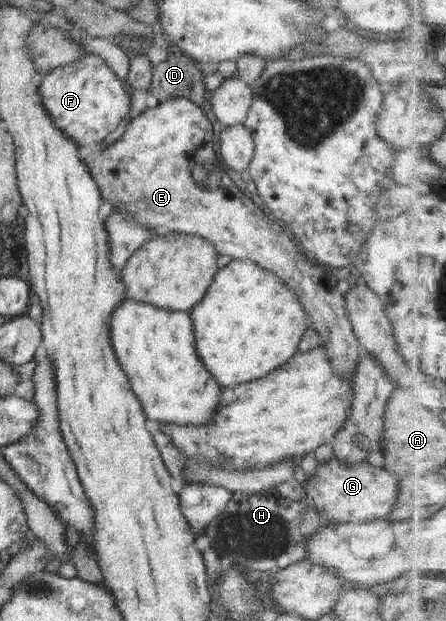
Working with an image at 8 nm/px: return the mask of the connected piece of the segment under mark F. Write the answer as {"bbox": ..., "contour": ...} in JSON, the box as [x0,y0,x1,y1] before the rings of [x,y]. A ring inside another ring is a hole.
{"bbox":[40,53,131,147],"contour":[[[85,53],[78,61],[61,65],[40,79],[41,104],[52,123],[79,147],[101,143],[130,111],[131,94],[100,56]]]}

